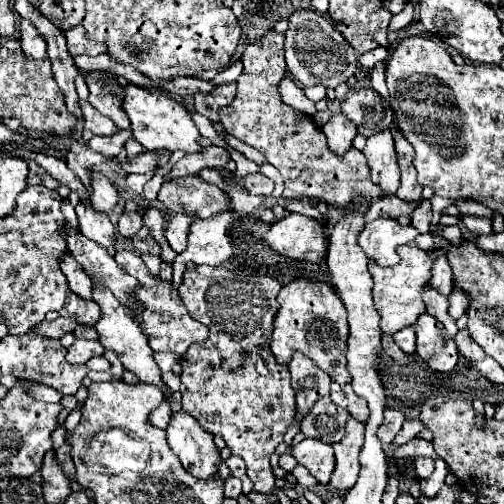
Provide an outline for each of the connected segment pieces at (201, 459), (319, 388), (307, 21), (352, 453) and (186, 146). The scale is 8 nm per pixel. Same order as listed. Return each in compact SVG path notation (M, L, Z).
M177 411L171 415L167 441L171 451L181 459L183 467L199 479L207 479L217 473L221 457L213 443L213 435L205 431L189 413Z
M299 351L293 355L289 371L291 371L291 385L297 395L297 411L303 417L305 411L309 411L317 399L329 395L331 377Z
M311 9L293 11L293 15L289 17L289 29L285 33L285 61L297 83L301 83L303 87L315 83L337 87L355 73L355 57L357 53L335 29L335 23L327 15L319 15Z
M355 417L347 419L345 437L333 443L335 449L335 471L331 475L329 491L347 491L353 487L359 475L359 451L363 447L365 425Z
M125 85L123 91L125 91L125 97L123 97L121 107L131 121L133 137L145 149L149 149L149 151L155 151L155 149L177 151L177 149L181 149L185 153L193 153L193 151L201 149L201 145L197 143L201 137L199 129L191 121L191 115L187 113L187 109L181 107L175 99L167 97L165 93L149 93L137 85Z

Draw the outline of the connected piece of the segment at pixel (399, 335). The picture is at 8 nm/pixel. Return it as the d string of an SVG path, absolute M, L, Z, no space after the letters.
M413 327L397 331L397 333L393 335L393 339L395 339L395 343L397 343L405 353L409 353L409 355L415 353L415 329L413 329Z

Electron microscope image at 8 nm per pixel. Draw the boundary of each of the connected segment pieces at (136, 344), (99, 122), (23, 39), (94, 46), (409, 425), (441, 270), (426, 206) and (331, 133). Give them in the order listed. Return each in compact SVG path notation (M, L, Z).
M95 287L95 289L93 289L93 301L101 307L101 313L103 313L101 319L99 319L99 323L95 325L95 329L97 329L99 337L101 337L101 339L99 339L101 345L103 345L105 349L113 349L113 351L117 353L119 361L123 363L123 367L125 367L127 371L135 373L141 383L149 383L149 385L159 387L159 391L163 393L165 401L171 401L171 391L169 391L169 387L165 387L165 383L163 383L163 379L161 379L161 369L159 369L157 363L153 361L153 349L149 347L147 337L141 333L141 327L125 313L125 309L117 303L117 299L115 299L109 291L105 291L105 287Z
M81 101L81 109L83 109L83 117L85 117L85 129L91 131L93 135L109 135L109 133L117 131L115 123L109 117L105 117L103 113L99 113L89 101Z
M21 21L19 43L21 43L25 57L29 57L29 59L45 59L47 57L47 43L29 21Z
M73 27L69 31L65 31L65 37L67 37L67 43L69 43L69 51L73 51L73 55L99 55L99 53L107 53L107 43L97 43L97 41L91 41L83 27Z
M407 419L407 421L403 423L403 431L393 439L393 447L401 447L401 445L405 445L405 443L411 441L421 429L423 429L423 425L421 425L417 419Z
M439 255L435 259L431 273L433 273L431 285L435 287L435 291L441 293L443 297L449 297L453 293L453 277L451 277L451 267L449 267L445 255Z
M423 199L423 203L413 211L411 225L419 233L429 233L429 227L431 227L431 203L429 203L429 199Z
M337 113L333 115L323 127L323 133L327 137L327 143L333 151L337 153L345 153L351 147L353 137L357 135L357 127L351 119L347 119L345 113Z

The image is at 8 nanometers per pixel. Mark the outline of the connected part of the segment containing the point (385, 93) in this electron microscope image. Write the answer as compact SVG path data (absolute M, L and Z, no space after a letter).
M385 61L377 63L371 69L369 79L371 79L371 89L375 89L383 99L389 99L389 89L387 89L387 83L385 83L385 69L387 69L387 63Z

